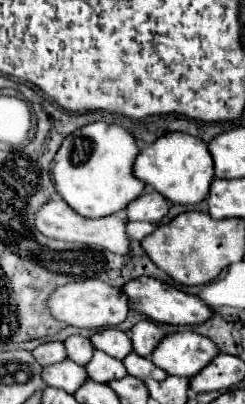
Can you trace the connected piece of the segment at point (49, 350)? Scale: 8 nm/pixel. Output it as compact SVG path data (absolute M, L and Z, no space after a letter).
M46 342L46 344L38 346L38 348L34 348L32 356L36 358L36 362L40 366L50 366L50 364L62 362L66 358L66 350L64 350L62 342Z

